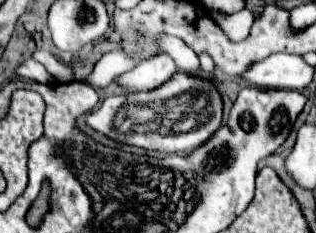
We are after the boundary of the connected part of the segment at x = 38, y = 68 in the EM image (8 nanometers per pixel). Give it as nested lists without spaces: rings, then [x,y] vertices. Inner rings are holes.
[[[33,58],[24,61],[16,69],[16,76],[19,78],[26,78],[27,81],[35,81],[42,84],[53,82],[53,76],[48,73],[42,64]]]

